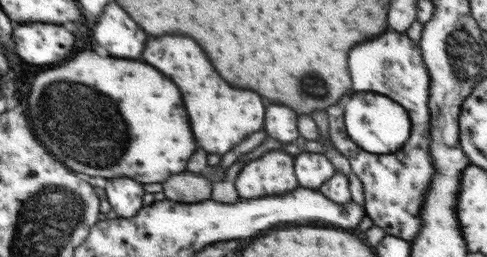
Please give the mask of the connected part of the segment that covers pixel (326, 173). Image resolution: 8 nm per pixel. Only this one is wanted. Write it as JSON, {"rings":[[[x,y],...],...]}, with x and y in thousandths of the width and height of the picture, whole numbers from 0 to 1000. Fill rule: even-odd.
{"rings":[[[628,591],[608,611],[608,681],[616,681],[616,728],[653,735],[661,712],[678,704],[690,669],[665,599]]]}

